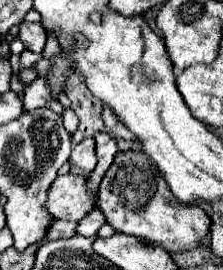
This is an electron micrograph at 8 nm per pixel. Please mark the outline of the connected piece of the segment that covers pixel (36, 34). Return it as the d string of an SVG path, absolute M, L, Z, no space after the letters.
M22 23L18 37L26 45L26 49L32 53L42 53L46 45L46 31L42 23Z

